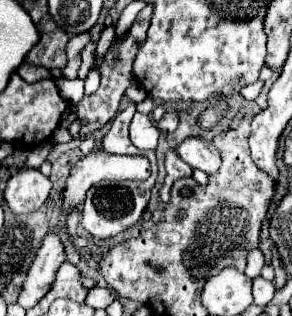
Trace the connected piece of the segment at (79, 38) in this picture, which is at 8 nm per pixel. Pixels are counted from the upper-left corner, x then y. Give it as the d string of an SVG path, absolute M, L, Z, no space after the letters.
M87 31L85 35L73 35L71 37L71 41L67 45L67 59L69 59L69 63L63 69L65 77L69 77L69 79L77 77L77 71L79 71L79 65L81 65L81 51L83 51L83 47L89 41L91 41L91 31Z

